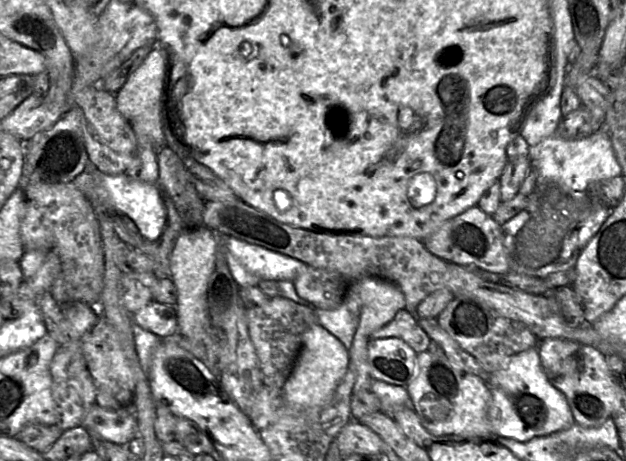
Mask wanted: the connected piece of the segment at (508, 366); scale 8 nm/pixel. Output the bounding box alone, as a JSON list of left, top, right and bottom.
[485,340,575,442]

